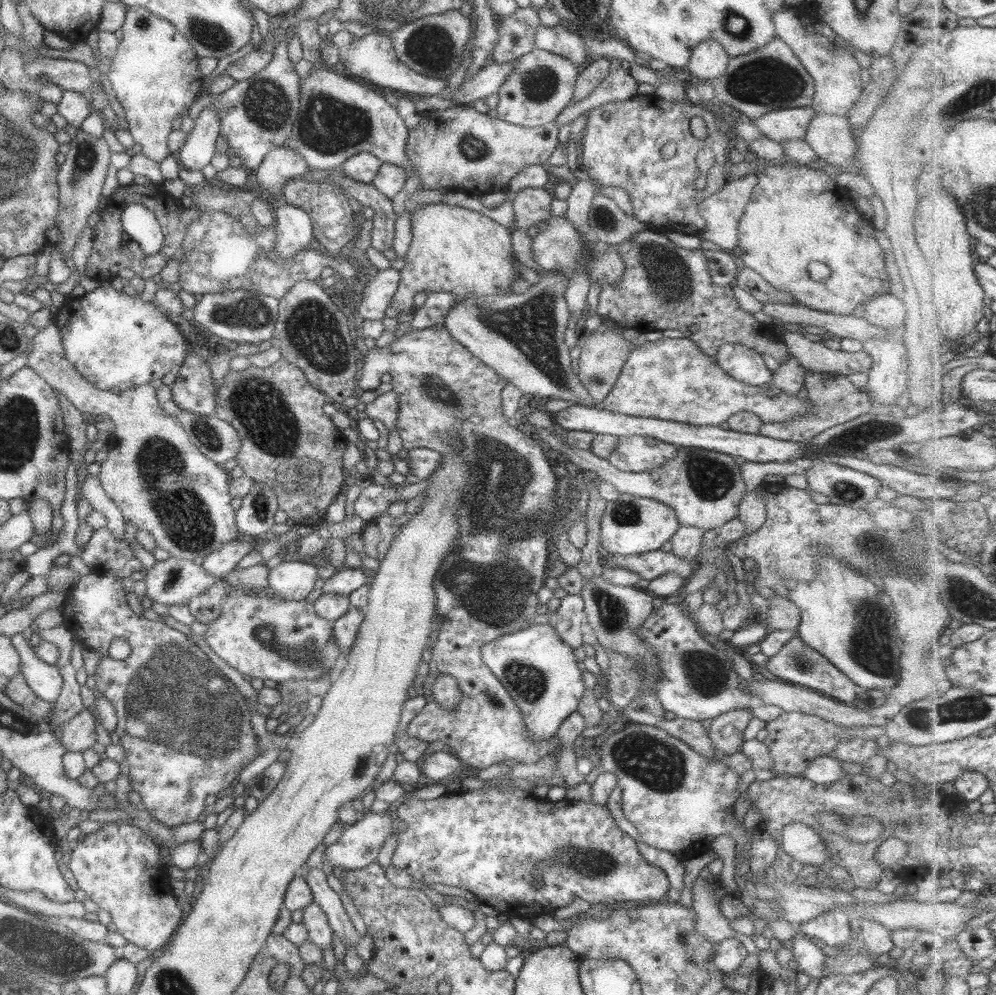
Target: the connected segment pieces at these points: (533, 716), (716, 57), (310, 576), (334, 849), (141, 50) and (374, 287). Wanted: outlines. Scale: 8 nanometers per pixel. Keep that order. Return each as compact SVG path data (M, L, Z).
M531 623L527 628L517 632L502 634L499 638L484 644L480 648L483 664L499 679L507 694L520 710L525 731L533 741L549 741L555 738L559 724L576 710L579 699L583 694L583 681L581 670L575 665L576 659L572 649L560 641L557 633L549 624Z
M704 40L693 47L687 60L687 72L701 82L718 77L727 67L729 55L716 40Z
M308 560L281 561L268 570L269 591L281 600L304 600L321 572Z
M391 810L373 814L370 811L365 811L360 814L352 825L343 827L342 833L339 838L326 846L324 850L325 862L335 869L344 870L360 870L367 864L375 862L379 849L388 834L395 834L395 818L393 817Z
M139 6L126 9L121 25L121 41L118 41L115 55L109 62L107 82L121 108L127 122L127 132L135 144L141 146L140 153L153 162L161 162L170 150L167 148L167 135L172 131L171 120L182 110L186 110L198 94L203 81L198 71L198 57L193 53L187 39L170 23Z
M393 268L378 270L373 278L368 277L365 280L361 297L356 299L355 310L359 318L363 321L381 321L398 285L399 272Z

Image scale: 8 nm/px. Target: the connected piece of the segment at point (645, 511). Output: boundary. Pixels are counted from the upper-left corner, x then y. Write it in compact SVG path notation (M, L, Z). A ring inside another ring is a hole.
M619 494L615 501L607 501L600 520L598 542L603 555L633 556L658 550L669 542L678 529L674 512L661 502L650 498L635 498Z

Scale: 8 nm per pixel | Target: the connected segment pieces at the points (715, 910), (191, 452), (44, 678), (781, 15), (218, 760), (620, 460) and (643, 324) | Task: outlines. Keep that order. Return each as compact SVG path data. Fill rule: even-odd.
M699 876L691 883L691 910L696 914L695 930L714 944L714 948L723 939L733 937L741 942L747 954L758 954L752 938L735 932L729 926L730 921L721 915L718 901L713 898L715 892L719 892L717 885L701 880Z
M54 323L45 324L29 342L31 350L26 357L27 367L44 380L55 393L65 397L79 413L93 418L103 417L113 422L113 438L117 440L117 447L115 450L107 450L107 456L100 464L97 478L103 492L119 508L125 521L131 522L139 530L147 530L155 541L155 547L167 552L169 557L191 561L197 556L203 558L219 550L223 543L231 542L239 535L235 528L235 511L229 505L231 495L228 493L224 468L205 458L201 451L189 442L186 432L175 416L170 416L159 407L151 385L134 386L119 391L119 394L94 388L65 360L60 333Z
M21 633L10 637L11 646L17 651L20 660L19 672L25 679L25 684L34 692L34 695L50 704L60 693L62 678L55 665L41 662L33 651L33 647L25 641Z
M783 6L772 14L774 36L784 42L796 56L801 67L814 84L810 107L815 113L843 116L849 112L862 93L863 82L859 79L860 66L846 49L834 45L813 28L813 20L797 16L791 6Z
M88 573L79 577L79 580L66 591L65 604L59 609L62 614L62 625L71 632L75 640L79 641L88 650L94 650L99 653L99 662L95 665L94 688L97 689L105 700L111 703L116 716L115 734L119 737L119 745L123 748L123 760L128 766L126 773L131 790L140 796L140 802L135 806L138 810L147 811L153 820L165 826L175 826L184 822L192 822L200 816L205 798L209 795L216 795L227 788L233 780L236 780L239 771L253 759L257 758L257 740L249 724L250 713L248 712L248 703L238 692L231 682L219 669L209 661L207 656L197 647L187 635L165 625L163 621L152 621L142 616L135 615L125 599L125 591L121 587L121 579L111 575L97 575ZM123 638L127 640L131 648L129 656L122 660L111 659L107 655L109 643L116 639Z
M647 435L616 437L615 448L605 460L623 472L649 472L671 460L676 449L668 442Z
M647 227L622 243L611 245L611 250L619 253L623 275L615 285L599 290L596 318L607 318L632 333L677 330L710 357L723 344L745 346L760 354L772 373L791 357L779 339L774 339L765 330L758 330L752 314L738 306L732 284L715 286L711 282L701 247L695 250L678 248L663 234L652 233ZM689 326L695 326L695 332L689 330Z

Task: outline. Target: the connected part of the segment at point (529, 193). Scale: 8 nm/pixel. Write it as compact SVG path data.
M523 188L516 192L512 196L515 224L514 228L509 228L509 232L516 229L525 230L549 218L551 199L551 194L541 188Z

